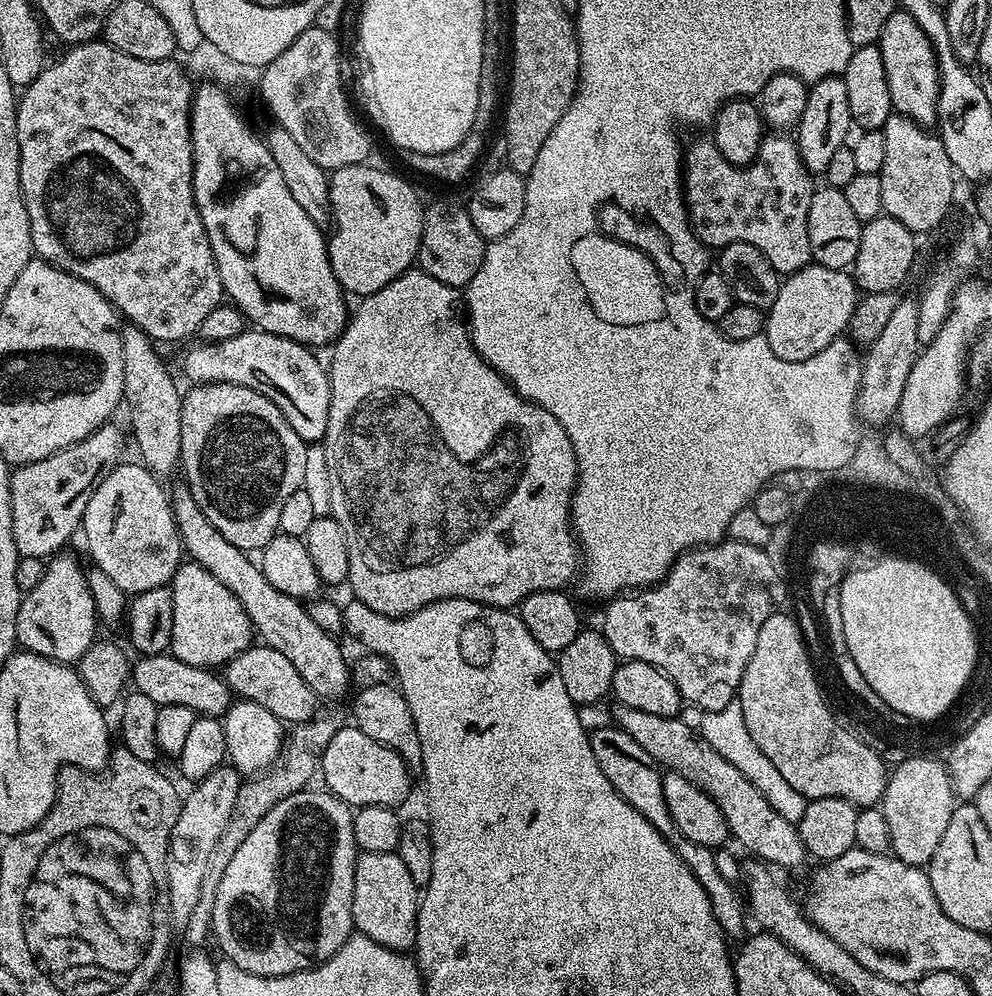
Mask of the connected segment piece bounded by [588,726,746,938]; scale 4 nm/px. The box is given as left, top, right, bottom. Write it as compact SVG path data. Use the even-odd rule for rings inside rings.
M615 726L596 729L593 727L588 741L594 750L594 758L598 758L598 766L602 766L602 774L610 778L610 786L614 786L614 790L618 790L621 798L630 802L630 806L634 806L634 810L638 810L638 814L642 814L642 818L646 818L666 838L666 842L680 855L682 862L690 866L694 878L702 882L710 898L714 918L725 937L733 938L732 936L740 935L743 937L744 916L746 920L745 897L741 893L740 896L736 893L737 885L733 881L718 874L715 851L690 842L690 838L683 836L678 826L674 826L674 818L670 818L670 810L666 810L666 798L662 794L664 777L656 761L650 758L650 754L646 754L646 750L642 750L642 746L638 746L638 742L634 742L634 738L630 738L630 734Z

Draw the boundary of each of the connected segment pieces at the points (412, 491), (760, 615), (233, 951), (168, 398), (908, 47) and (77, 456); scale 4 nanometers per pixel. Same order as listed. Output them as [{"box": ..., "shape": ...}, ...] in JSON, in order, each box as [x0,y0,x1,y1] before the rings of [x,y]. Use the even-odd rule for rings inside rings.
[{"box":[323,270,578,616],"shape":[[[409,270],[403,272],[394,282],[382,286],[374,294],[363,297],[360,304],[355,305],[350,319],[344,325],[344,330],[331,345],[332,364],[327,365],[328,377],[330,378],[330,420],[326,422],[326,434],[323,438],[324,453],[326,454],[326,470],[330,470],[330,514],[342,526],[342,534],[346,536],[346,550],[350,550],[350,570],[346,581],[347,587],[352,587],[351,595],[355,599],[366,602],[370,610],[376,610],[378,614],[387,616],[408,616],[412,612],[422,610],[439,600],[473,600],[479,604],[488,604],[492,608],[515,609],[526,597],[535,592],[554,592],[567,589],[568,583],[573,583],[578,572],[578,545],[572,531],[572,518],[570,515],[570,505],[572,494],[576,490],[578,483],[578,461],[576,451],[566,434],[562,430],[562,422],[554,418],[554,414],[547,412],[542,406],[530,403],[525,396],[520,396],[508,383],[508,379],[498,370],[494,370],[481,356],[477,350],[473,337],[470,335],[470,328],[460,328],[460,320],[456,320],[456,299],[460,296],[452,296],[452,288],[438,278],[430,278],[430,274],[419,270]]]},{"box":[602,538,780,713],"shape":[[[727,538],[714,544],[690,548],[677,556],[668,570],[668,575],[660,583],[629,591],[627,594],[621,594],[607,601],[605,608],[608,609],[604,612],[604,625],[602,625],[606,642],[610,642],[610,650],[614,650],[614,654],[621,661],[646,662],[650,666],[662,670],[662,674],[666,674],[670,678],[670,682],[674,682],[674,686],[678,686],[681,701],[688,703],[689,700],[690,703],[697,704],[701,713],[722,710],[725,706],[730,706],[732,700],[737,699],[742,674],[746,670],[746,662],[750,662],[750,654],[754,654],[754,646],[758,642],[758,630],[762,630],[762,622],[766,622],[766,618],[770,618],[773,612],[777,611],[776,599],[780,596],[780,576],[776,570],[778,570],[778,564],[771,560],[765,549],[746,546],[742,542],[734,542]]]},{"box":[211,790,358,976],"shape":[[[327,790],[312,791],[282,798],[250,830],[246,842],[230,858],[222,882],[218,882],[211,935],[214,940],[216,936],[223,955],[250,974],[289,976],[315,968],[326,963],[353,935],[354,866],[358,855],[352,829],[353,809]]]},{"box":[121,326,182,478],"shape":[[[135,326],[121,327],[124,373],[123,403],[132,411],[132,436],[136,439],[139,459],[157,477],[165,478],[177,471],[182,450],[182,392],[176,389],[166,365],[156,353],[157,345]]]},{"box":[878,10,940,125],"shape":[[[897,10],[890,14],[886,26],[882,26],[878,47],[882,54],[882,66],[886,66],[886,82],[890,86],[893,109],[915,124],[935,125],[940,98],[940,71],[936,65],[936,51],[922,26],[918,26],[908,12]]]},{"box":[11,422,124,558],"shape":[[[112,422],[106,423],[97,432],[91,432],[82,442],[64,448],[61,452],[55,452],[50,458],[19,465],[11,473],[14,542],[21,556],[51,558],[63,549],[60,547],[75,532],[77,535],[86,514],[86,506],[90,506],[90,498],[94,498],[94,490],[98,490],[104,476],[114,471],[117,464],[121,463],[120,447],[124,444],[124,436],[114,425]]]}]

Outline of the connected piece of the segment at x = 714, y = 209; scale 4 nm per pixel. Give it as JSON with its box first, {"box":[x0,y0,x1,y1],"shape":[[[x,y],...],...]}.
{"box":[682,135,814,274],"shape":[[[765,135],[756,159],[743,166],[728,162],[718,146],[711,139],[704,138],[689,148],[687,145],[686,155],[682,160],[682,179],[692,232],[709,249],[721,250],[736,242],[750,243],[762,250],[779,274],[791,274],[813,263],[808,215],[814,191],[814,176],[802,162],[798,146],[791,135]]]}

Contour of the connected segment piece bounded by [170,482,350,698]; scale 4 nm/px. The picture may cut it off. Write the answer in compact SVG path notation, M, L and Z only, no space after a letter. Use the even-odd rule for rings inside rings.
M180 482L176 489L171 489L170 499L176 529L180 535L183 551L189 561L201 564L246 610L255 635L260 636L265 645L283 656L294 665L294 670L302 674L306 686L314 690L317 697L340 696L350 688L350 664L344 661L344 652L333 633L322 630L322 626L310 618L307 607L301 601L282 594L282 590L274 590L270 582L262 574L259 563L247 560L245 549L234 546L222 538L222 534L212 525L210 518L202 514L198 502L190 494L187 483Z

